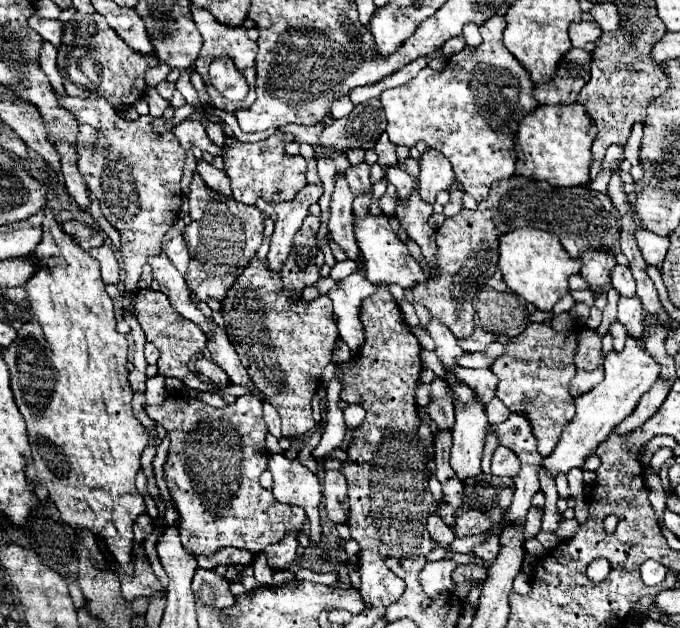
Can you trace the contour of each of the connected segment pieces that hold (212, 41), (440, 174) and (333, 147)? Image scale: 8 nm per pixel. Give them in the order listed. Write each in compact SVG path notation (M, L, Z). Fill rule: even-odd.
M192 4L190 10L192 10L192 18L194 18L194 22L196 22L196 26L198 26L198 30L200 30L202 38L204 38L204 46L202 46L200 56L198 56L198 60L196 60L196 70L198 70L198 74L202 76L202 80L204 80L204 84L206 84L206 88L208 88L208 94L210 94L210 98L212 98L212 104L214 104L216 108L226 110L226 112L234 112L236 108L248 108L248 106L254 102L254 98L256 98L256 94L254 94L254 84L256 84L256 50L258 50L256 42L252 42L252 40L248 38L246 28L228 28L228 26L222 26L220 22L214 20L214 16L210 16L204 8L198 8L196 4ZM222 54L226 54L226 56L230 56L230 58L234 60L236 68L246 76L248 86L250 86L250 92L248 92L248 96L244 98L244 102L234 102L232 106L224 106L224 98L222 98L222 96L214 90L214 86L208 82L208 66L210 66L210 62L212 62L216 56L222 56Z
M428 150L426 154L422 154L420 168L422 168L420 176L418 176L420 198L426 204L434 204L436 202L436 194L440 190L450 188L450 184L454 182L452 166L448 164L448 160L444 156L440 156L440 152Z
M368 100L364 104L354 106L354 110L350 112L348 118L340 118L340 120L332 120L330 124L324 126L322 134L318 136L318 146L322 146L322 154L330 156L334 152L346 152L350 148L362 148L362 150L372 150L376 140L382 136L384 132L384 114L380 108L374 108L374 100Z

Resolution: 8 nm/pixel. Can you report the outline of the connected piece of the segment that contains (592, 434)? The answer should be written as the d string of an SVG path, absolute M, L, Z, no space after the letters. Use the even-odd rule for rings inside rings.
M628 336L622 352L610 352L606 356L604 380L584 396L574 398L576 414L572 422L564 426L564 432L554 452L542 460L542 468L546 468L552 478L556 478L558 474L568 474L568 470L572 468L582 468L584 460L596 452L596 448L608 438L608 434L634 412L638 400L642 398L642 394L646 394L652 388L658 374L660 366L646 352L644 340Z

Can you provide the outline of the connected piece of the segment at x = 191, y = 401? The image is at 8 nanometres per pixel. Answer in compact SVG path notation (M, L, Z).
M178 394L178 398L170 396L160 406L146 406L146 414L170 434L170 450L164 466L164 476L176 510L180 512L178 528L182 544L188 552L194 556L210 556L220 548L234 546L252 554L260 554L268 544L280 542L286 532L304 528L306 512L302 508L280 504L270 490L264 490L258 484L258 476L262 470L266 470L268 462L268 450L264 442L268 428L262 420L262 402L256 396L242 396L234 404L212 408L198 398Z

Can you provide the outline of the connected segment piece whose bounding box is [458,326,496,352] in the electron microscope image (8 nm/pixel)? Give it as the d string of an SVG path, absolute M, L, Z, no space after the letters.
M474 326L472 336L458 340L458 344L466 352L484 352L484 348L488 348L488 344L492 344L494 340L496 340L496 336L492 332L486 332L480 326Z

